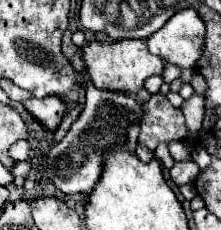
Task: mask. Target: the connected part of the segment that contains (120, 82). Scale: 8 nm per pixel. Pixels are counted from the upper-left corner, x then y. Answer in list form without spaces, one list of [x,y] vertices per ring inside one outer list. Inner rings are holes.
[[[125,39],[125,41],[115,41],[115,43],[91,41],[89,45],[83,47],[83,63],[97,89],[123,91],[123,93],[125,91],[137,93],[143,87],[143,81],[147,77],[161,75],[163,67],[165,67],[163,59],[149,53],[147,41],[143,41],[143,39]]]

